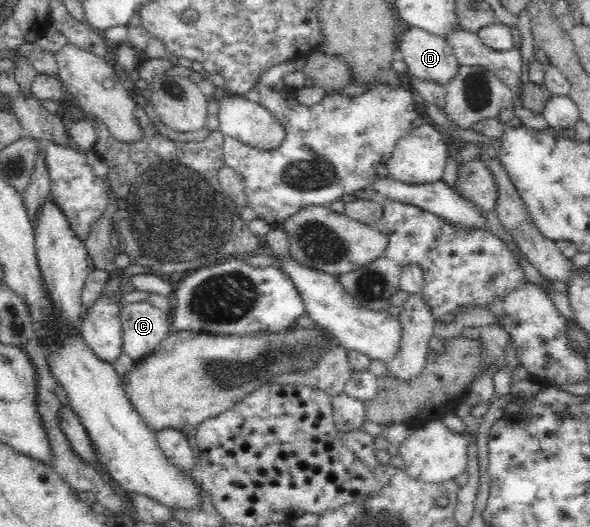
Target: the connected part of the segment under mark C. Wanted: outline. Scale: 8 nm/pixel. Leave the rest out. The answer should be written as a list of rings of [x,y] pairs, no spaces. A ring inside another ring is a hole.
[[[149,301],[124,304],[120,321],[123,352],[134,365],[154,352],[172,331],[168,325],[168,314]]]

